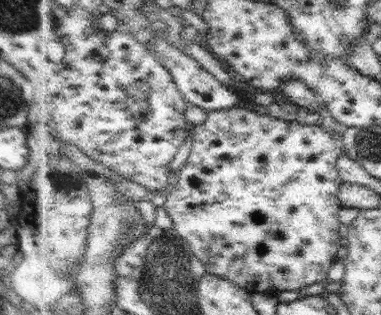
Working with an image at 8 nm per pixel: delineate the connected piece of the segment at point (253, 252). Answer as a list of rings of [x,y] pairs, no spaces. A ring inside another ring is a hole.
[[[230,108],[211,111],[204,123],[194,128],[195,138],[192,151],[186,164],[178,169],[179,181],[173,189],[167,191],[168,200],[164,206],[173,219],[173,228],[186,237],[190,242],[190,248],[202,262],[206,261],[210,272],[229,278],[237,282],[240,286],[253,292],[276,294],[284,290],[300,290],[305,286],[310,286],[314,282],[328,280],[332,264],[338,260],[338,250],[346,242],[340,234],[340,210],[344,208],[341,199],[341,190],[346,184],[342,179],[341,171],[338,168],[338,159],[344,151],[348,151],[345,136],[340,132],[332,134],[324,126],[302,125],[297,120],[288,121],[274,118],[270,114],[260,114],[250,108]]]

